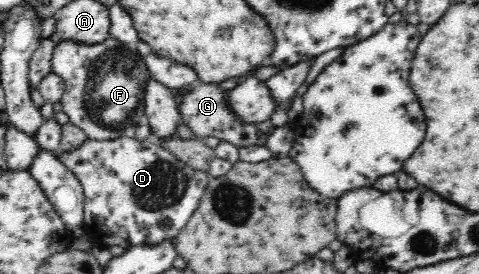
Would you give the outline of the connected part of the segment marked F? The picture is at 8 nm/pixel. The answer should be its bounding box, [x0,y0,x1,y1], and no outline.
[52,38,149,141]

